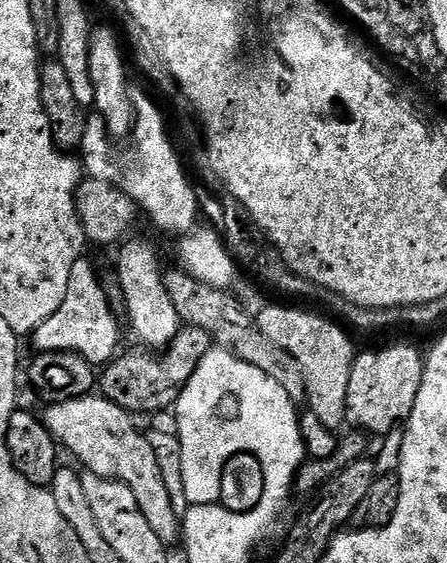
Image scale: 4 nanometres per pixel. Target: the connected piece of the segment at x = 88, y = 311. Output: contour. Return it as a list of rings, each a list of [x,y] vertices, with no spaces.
[[[84,257],[77,261],[77,265],[73,265],[69,273],[69,289],[65,289],[65,301],[61,301],[61,309],[57,309],[49,321],[45,321],[33,332],[34,350],[75,351],[92,365],[106,365],[116,358],[120,350],[119,319],[115,316],[118,315],[116,308],[107,300],[104,280],[99,280],[89,259]]]

